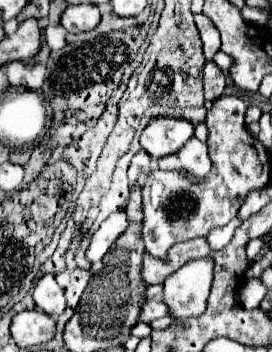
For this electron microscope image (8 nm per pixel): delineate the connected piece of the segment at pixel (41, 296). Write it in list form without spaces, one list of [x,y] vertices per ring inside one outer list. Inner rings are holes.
[[[44,275],[36,287],[34,287],[34,301],[36,307],[42,309],[44,313],[48,313],[50,317],[58,317],[64,313],[66,309],[66,297],[64,297],[64,289],[56,283],[54,275]]]

